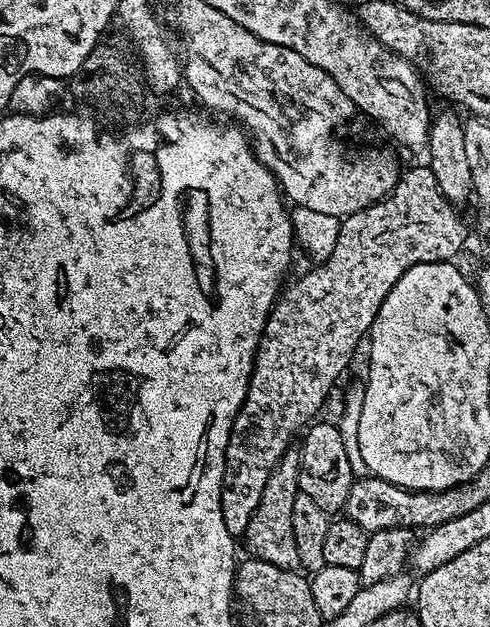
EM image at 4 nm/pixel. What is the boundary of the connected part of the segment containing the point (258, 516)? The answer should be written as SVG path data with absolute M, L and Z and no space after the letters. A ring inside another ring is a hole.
M290 449L285 452L267 485L263 485L263 497L259 497L259 506L251 513L251 522L247 524L243 536L245 547L252 558L275 565L281 570L296 571L300 568L299 553L295 549L295 532L291 526L291 512L295 506L295 497L299 493L299 457L300 450Z

